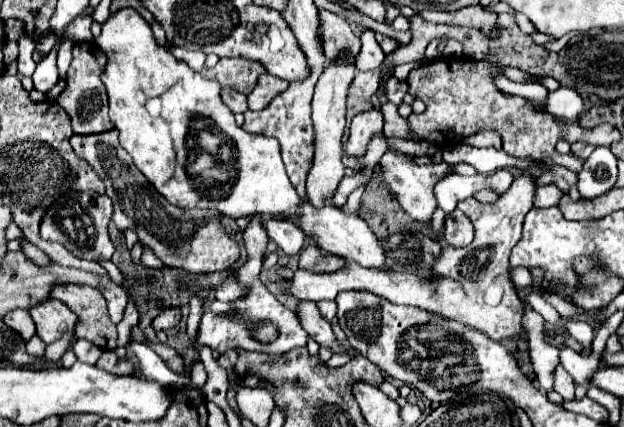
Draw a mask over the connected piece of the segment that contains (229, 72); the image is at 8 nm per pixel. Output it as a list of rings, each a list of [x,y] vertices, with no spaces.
[[[222,57],[218,61],[218,65],[208,69],[206,73],[208,73],[210,79],[218,79],[218,83],[222,87],[232,85],[238,91],[248,95],[256,87],[258,77],[262,73],[266,73],[266,69],[262,69],[262,65],[258,65],[256,61],[250,61],[250,59],[244,59],[244,57],[234,57],[234,59]]]

